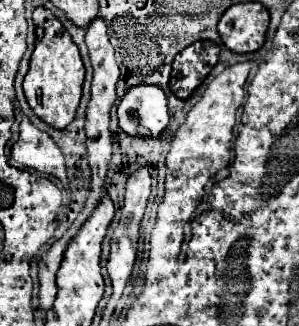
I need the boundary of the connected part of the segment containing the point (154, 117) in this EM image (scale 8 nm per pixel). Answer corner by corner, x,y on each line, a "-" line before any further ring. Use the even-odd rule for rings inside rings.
152,84
128,88
118,104
118,128
130,136
156,138
166,128
168,120
166,94

